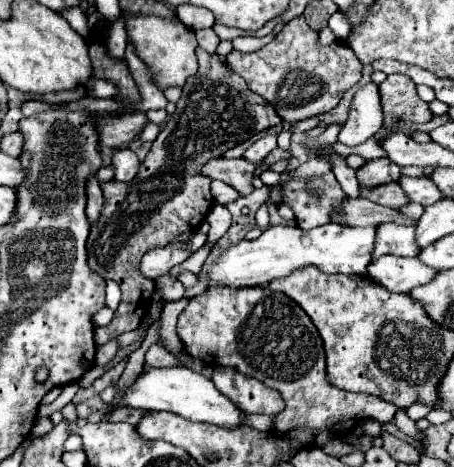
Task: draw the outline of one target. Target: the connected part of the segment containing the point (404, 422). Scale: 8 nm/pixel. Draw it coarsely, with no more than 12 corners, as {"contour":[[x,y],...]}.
{"contour":[[404,410],[396,412],[394,422],[404,434],[422,446],[416,422]]}

